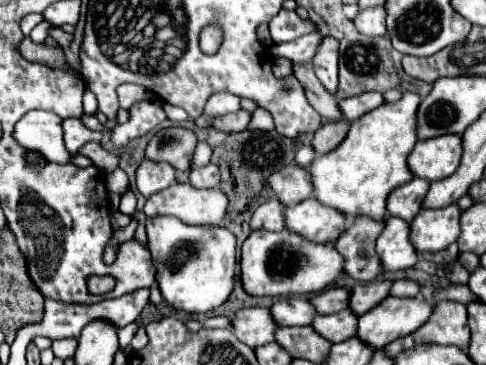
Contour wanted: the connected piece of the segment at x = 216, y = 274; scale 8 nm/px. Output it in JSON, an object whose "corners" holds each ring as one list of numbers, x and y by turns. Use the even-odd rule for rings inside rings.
{"corners":[[164,215,146,221,148,249,156,267,156,281,164,299,188,313,206,313,230,297,236,279,236,237,220,225,184,225,180,219],[190,247,190,257,180,263,178,251]]}

